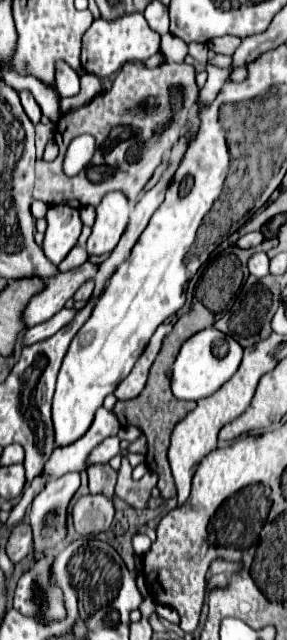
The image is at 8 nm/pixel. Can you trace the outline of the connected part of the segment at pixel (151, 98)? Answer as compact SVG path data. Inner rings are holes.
M142 62L126 64L126 68L122 68L118 72L118 76L116 76L116 80L108 92L98 94L92 102L88 102L80 110L74 110L74 112L68 112L62 116L62 122L56 126L56 140L60 146L60 156L54 162L36 162L34 198L42 200L46 204L70 204L72 208L82 208L88 204L96 206L96 204L100 204L100 200L108 192L120 190L130 200L130 204L136 204L136 198L140 196L146 182L152 178L154 170L162 162L164 152L168 148L172 148L174 142L180 138L182 126L186 124L188 112L196 104L196 100L198 100L198 86L194 80L194 66L190 66L190 64L166 64L162 68L148 70L142 66ZM172 122L174 122L174 134L164 136ZM76 134L92 134L98 142L98 148L96 148L92 162L86 166L86 170L80 172L78 176L70 178L64 174L62 164L64 164L66 148L76 138Z

